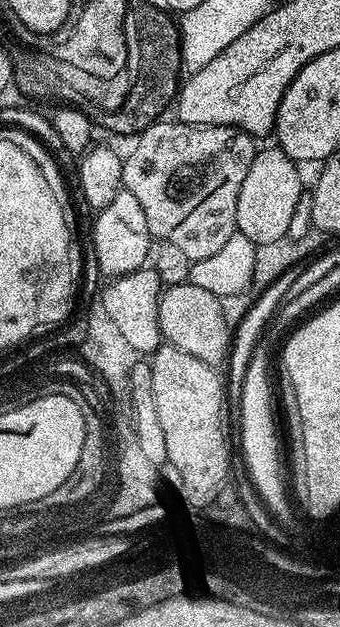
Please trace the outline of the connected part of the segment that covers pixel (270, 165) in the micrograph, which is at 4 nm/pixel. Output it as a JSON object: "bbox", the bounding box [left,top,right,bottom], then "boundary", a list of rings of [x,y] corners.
{"bbox":[237,144,301,246],"boundary":[[[269,144],[265,150],[264,147],[257,149],[250,172],[246,172],[246,180],[242,180],[242,192],[238,192],[237,231],[257,246],[288,237],[290,220],[294,216],[294,208],[298,208],[301,193],[298,168],[292,158],[275,144]]]}

